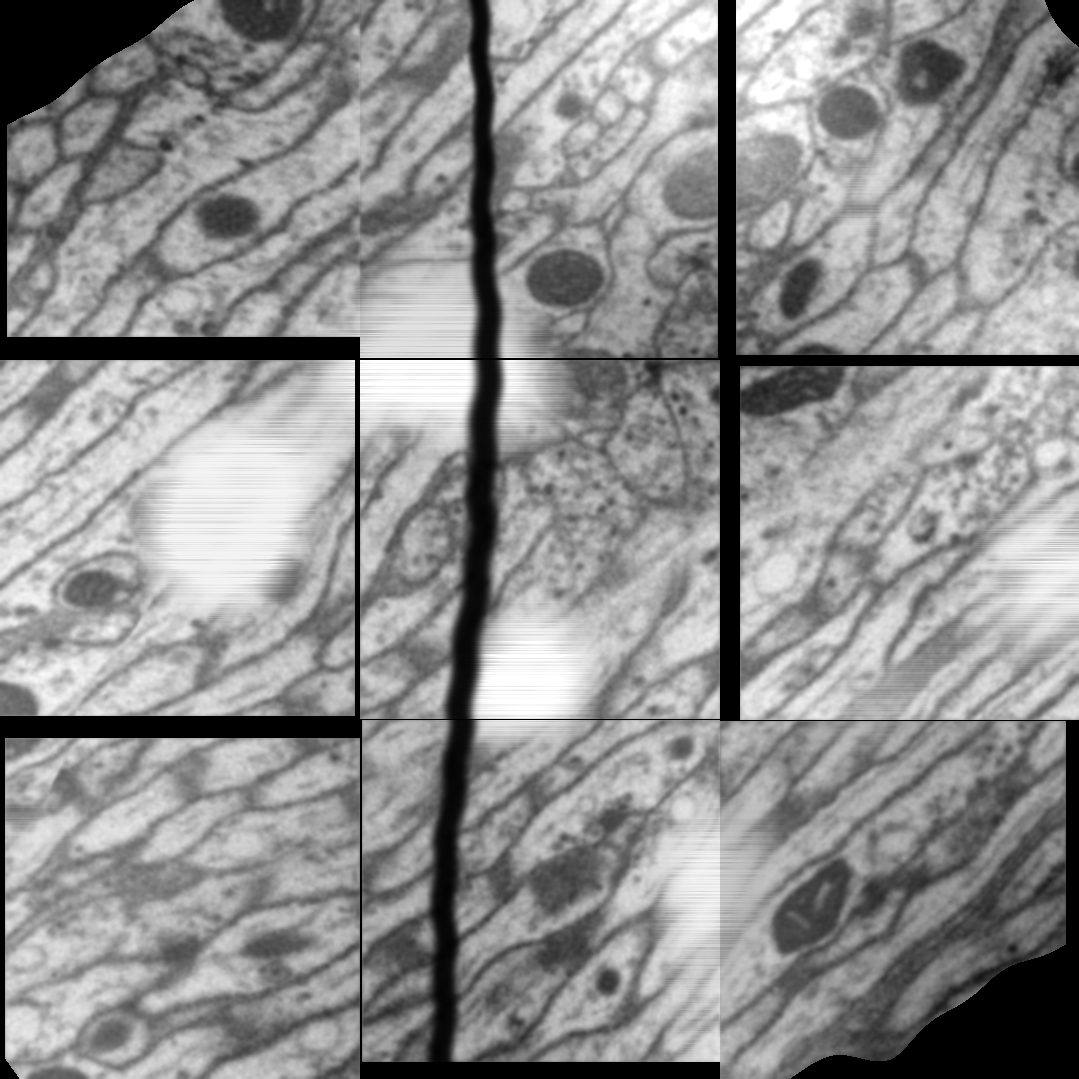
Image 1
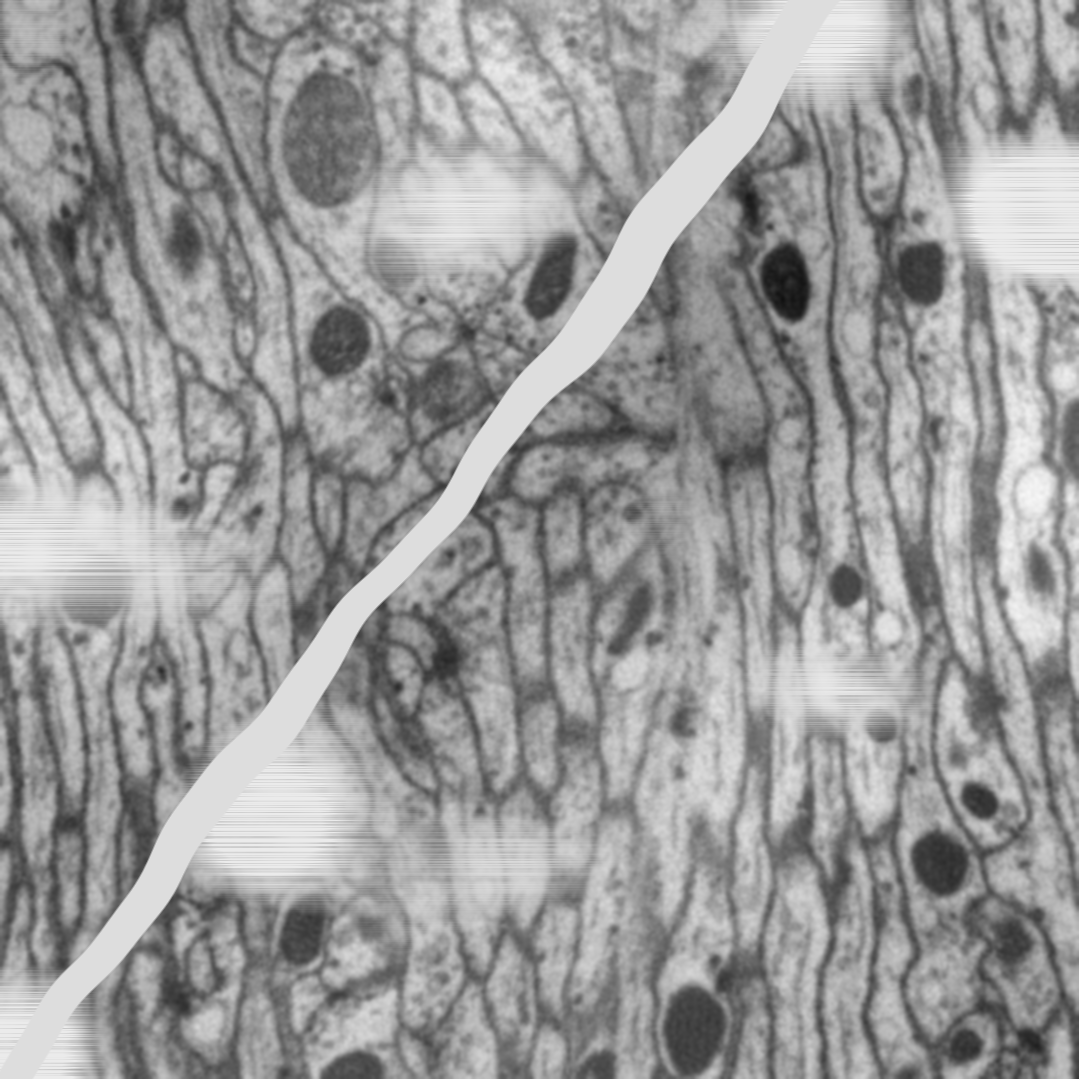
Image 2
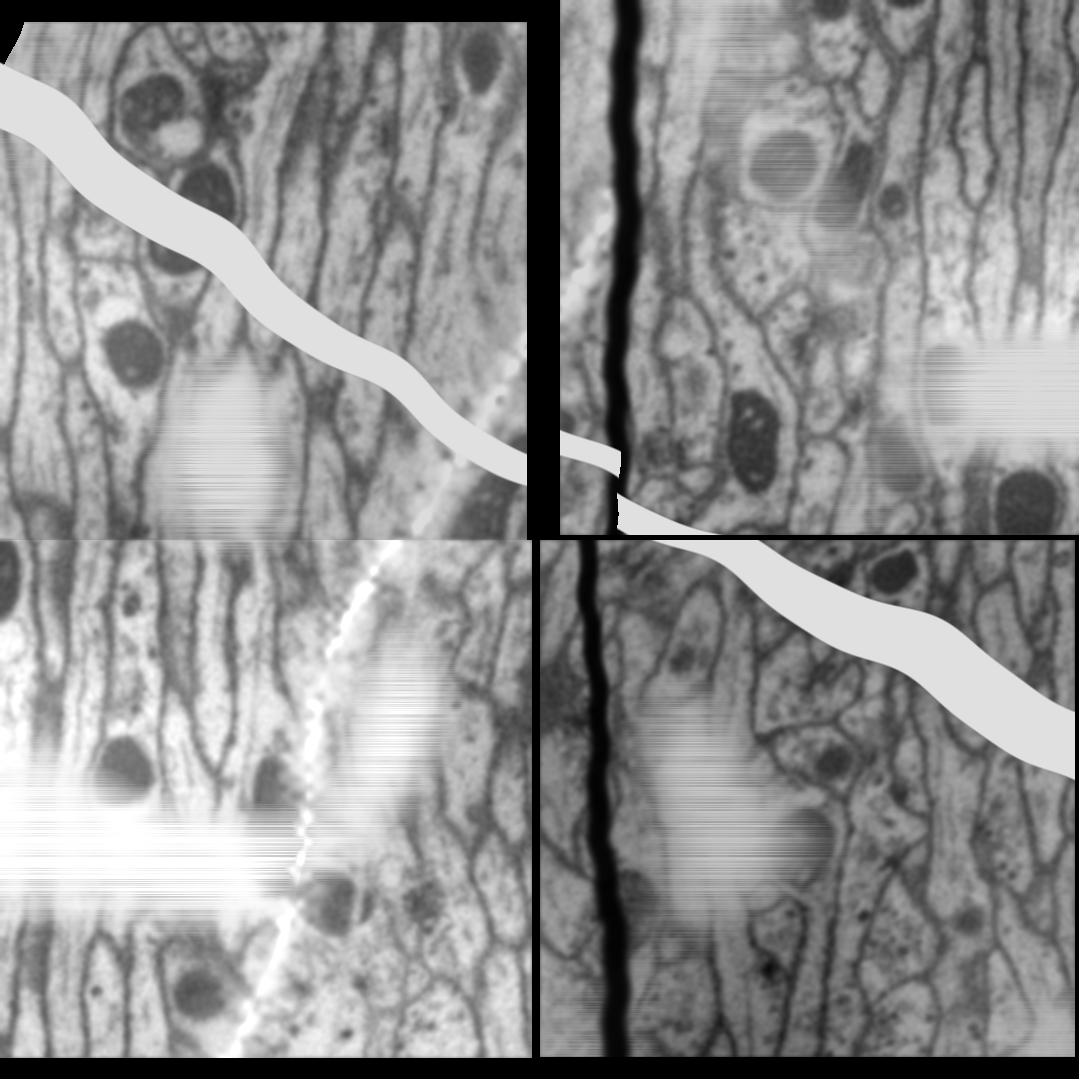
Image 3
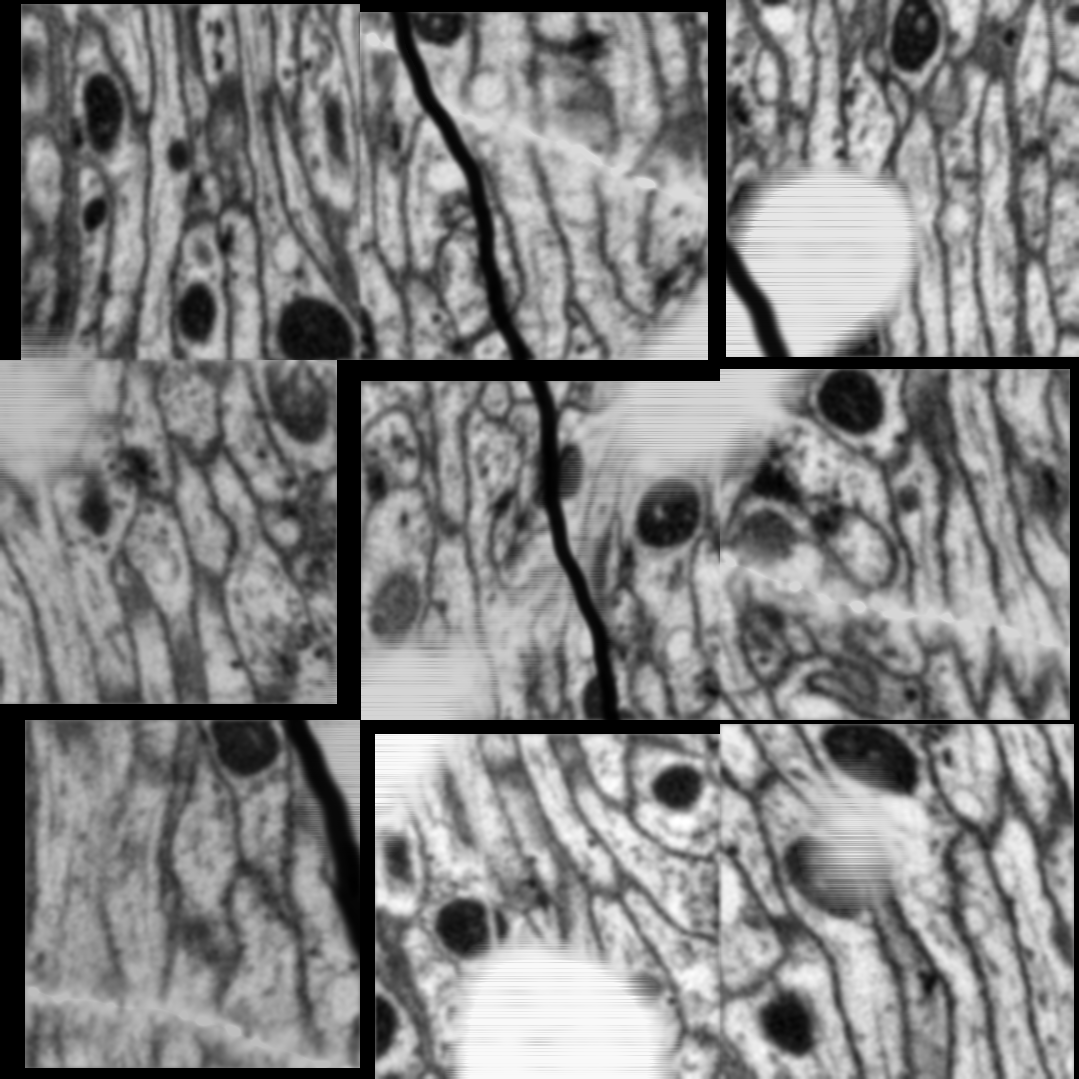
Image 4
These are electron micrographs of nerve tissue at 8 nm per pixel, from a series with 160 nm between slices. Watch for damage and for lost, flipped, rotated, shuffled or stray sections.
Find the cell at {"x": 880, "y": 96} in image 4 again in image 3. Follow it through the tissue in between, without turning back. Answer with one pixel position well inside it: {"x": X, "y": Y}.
{"x": 971, "y": 137}

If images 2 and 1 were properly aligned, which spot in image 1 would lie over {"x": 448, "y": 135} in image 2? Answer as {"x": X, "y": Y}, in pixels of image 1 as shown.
{"x": 830, "y": 233}

